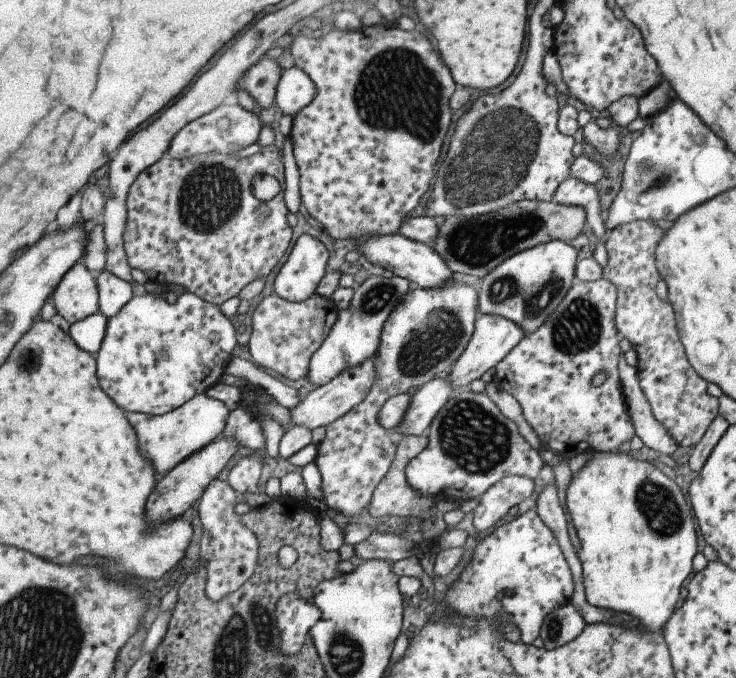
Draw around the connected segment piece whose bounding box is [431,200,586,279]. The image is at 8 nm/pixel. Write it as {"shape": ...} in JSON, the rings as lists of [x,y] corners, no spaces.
{"shape":[[[522,201],[481,216],[445,216],[438,220],[437,236],[431,248],[443,258],[451,272],[483,279],[503,260],[537,244],[549,240],[568,243],[585,229],[585,223],[585,210],[579,206],[552,201]]]}

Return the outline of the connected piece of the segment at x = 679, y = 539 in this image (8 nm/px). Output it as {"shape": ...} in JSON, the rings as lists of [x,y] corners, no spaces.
{"shape":[[[590,450],[587,463],[583,464],[579,470],[575,473],[575,476],[571,478],[571,482],[567,484],[565,488],[565,512],[567,512],[567,518],[571,520],[575,534],[579,541],[579,550],[576,553],[577,559],[581,566],[581,576],[583,584],[583,592],[585,601],[595,608],[603,608],[608,610],[611,616],[620,617],[622,614],[627,614],[629,618],[637,619],[639,626],[645,628],[645,632],[662,632],[663,626],[667,624],[667,620],[671,618],[671,614],[676,609],[675,603],[679,598],[679,589],[681,584],[686,578],[689,578],[691,574],[692,558],[697,553],[697,536],[695,536],[696,526],[694,525],[694,518],[692,517],[691,509],[685,502],[680,487],[675,482],[671,481],[667,476],[664,476],[662,472],[652,463],[641,462],[641,460],[635,460],[626,453],[621,452],[601,452],[598,450]]]}

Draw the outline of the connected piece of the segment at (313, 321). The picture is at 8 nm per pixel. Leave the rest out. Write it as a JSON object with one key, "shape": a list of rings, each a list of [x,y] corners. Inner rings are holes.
{"shape":[[[271,293],[265,296],[251,314],[251,327],[242,341],[256,366],[283,380],[289,385],[299,385],[307,378],[309,360],[325,340],[338,309],[335,304],[315,293],[306,300],[290,302]]]}

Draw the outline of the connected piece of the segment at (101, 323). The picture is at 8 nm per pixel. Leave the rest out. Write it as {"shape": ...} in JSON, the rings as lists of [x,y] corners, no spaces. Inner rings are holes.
{"shape":[[[98,311],[83,320],[69,326],[67,335],[73,340],[75,346],[86,354],[95,354],[101,345],[107,319]]]}

